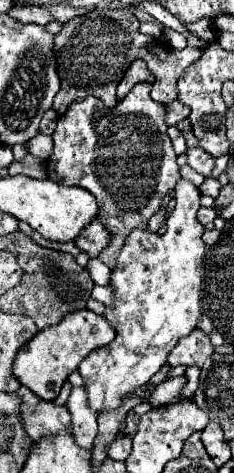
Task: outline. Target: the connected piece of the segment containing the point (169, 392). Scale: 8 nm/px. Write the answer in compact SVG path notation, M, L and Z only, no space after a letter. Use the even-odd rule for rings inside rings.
M175 376L175 378L171 378L171 380L161 382L161 384L153 390L153 394L151 394L151 398L149 398L149 404L157 408L157 406L167 406L167 404L173 404L173 402L183 400L183 398L181 398L181 388L183 388L183 384L185 384L185 376Z

